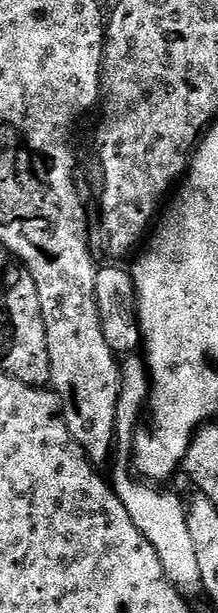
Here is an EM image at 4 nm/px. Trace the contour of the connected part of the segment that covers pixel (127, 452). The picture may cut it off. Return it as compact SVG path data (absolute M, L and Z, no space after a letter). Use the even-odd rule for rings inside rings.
M138 355L127 356L120 365L118 410L114 428L116 448L112 454L113 459L120 459L120 463L112 463L112 484L120 503L124 503L124 511L128 511L128 515L132 515L132 523L140 527L140 535L144 535L144 539L152 543L156 555L160 555L160 567L164 567L164 575L168 575L168 579L178 586L179 590L186 591L189 585L197 586L200 582L200 567L196 560L196 549L192 544L192 531L188 531L186 522L187 502L181 501L174 493L157 493L154 490L157 488L143 480L132 464L134 438L139 432L138 420L141 417L143 420L147 412L151 388L150 370L145 360Z

